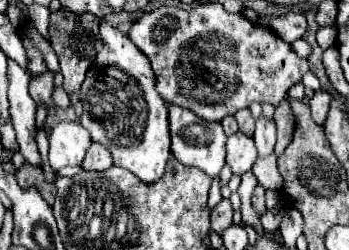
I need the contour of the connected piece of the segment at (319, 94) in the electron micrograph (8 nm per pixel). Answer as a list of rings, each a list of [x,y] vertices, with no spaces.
[[[326,89],[316,91],[316,95],[310,99],[310,109],[312,109],[312,117],[316,119],[316,123],[322,125],[326,121],[326,115],[330,111],[330,101],[332,101],[332,95]]]

